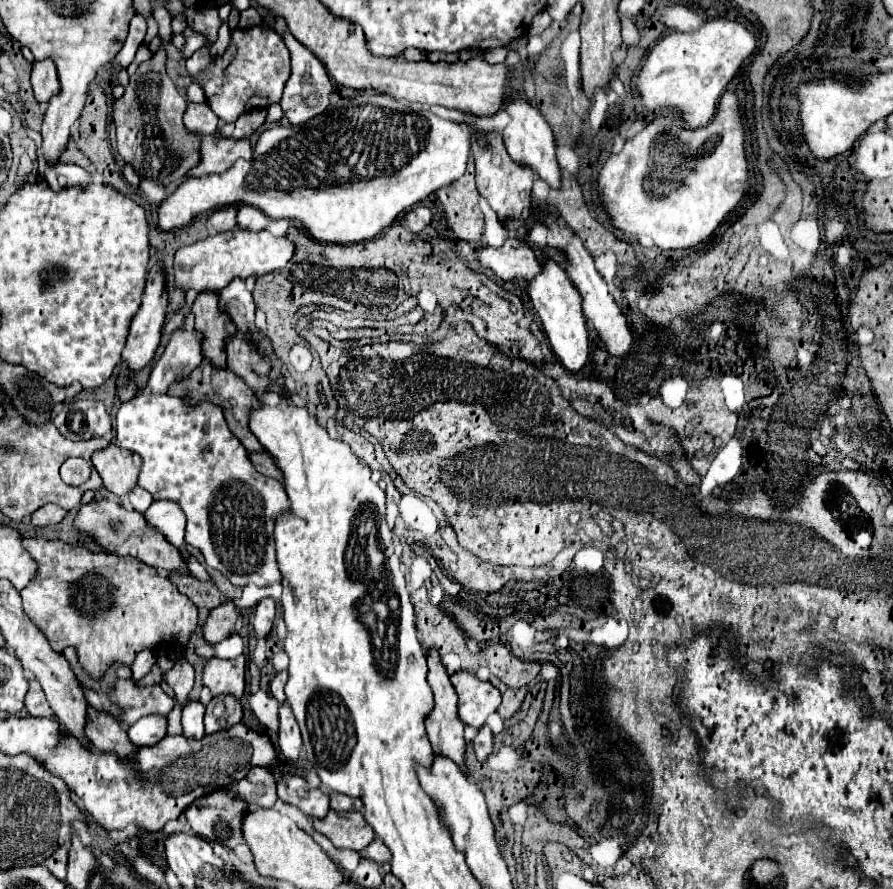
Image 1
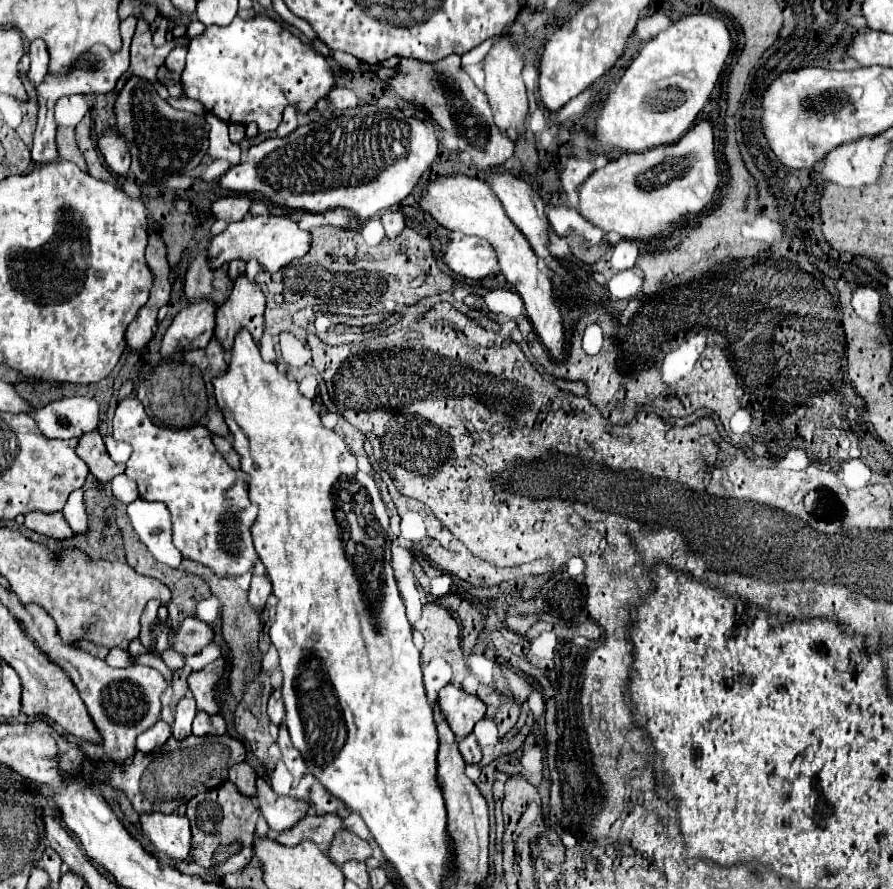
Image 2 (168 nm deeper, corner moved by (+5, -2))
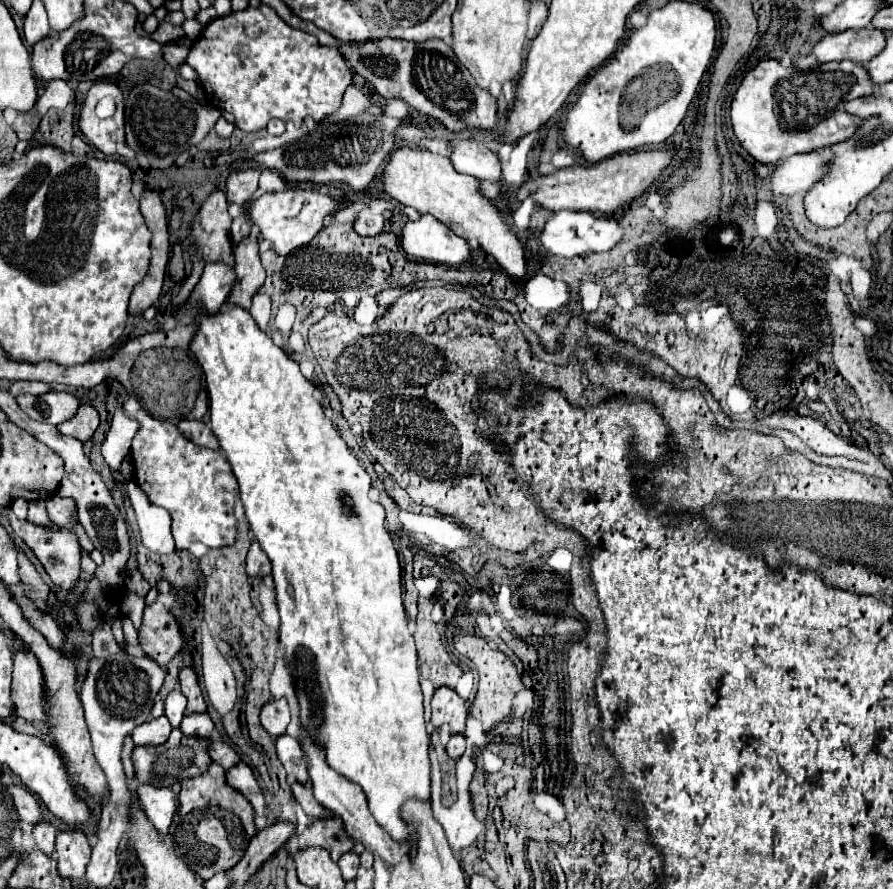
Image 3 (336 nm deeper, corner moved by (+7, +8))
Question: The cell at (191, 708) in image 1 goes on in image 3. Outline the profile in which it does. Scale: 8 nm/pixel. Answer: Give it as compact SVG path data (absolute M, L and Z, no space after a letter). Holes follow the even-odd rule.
M176 688L176 690L172 690L172 692L166 696L164 704L166 704L166 712L164 712L166 718L170 720L170 724L172 724L174 728L178 728L180 722L182 722L182 718L184 718L186 696Z

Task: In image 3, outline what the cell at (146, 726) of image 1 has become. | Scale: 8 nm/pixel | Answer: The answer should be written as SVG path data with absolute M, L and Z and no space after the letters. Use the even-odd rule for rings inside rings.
M166 716L150 718L150 720L146 720L134 728L132 740L134 740L134 744L142 744L142 746L146 746L146 744L158 746L158 744L168 740L170 730L172 730L172 726L170 726Z

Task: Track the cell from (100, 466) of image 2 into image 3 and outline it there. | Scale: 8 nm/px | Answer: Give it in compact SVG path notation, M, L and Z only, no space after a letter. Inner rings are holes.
M82 404L82 408L78 408L78 416L74 416L74 420L68 420L66 424L60 424L58 430L80 442L86 442L86 440L92 440L98 424L100 420L98 420L96 408Z

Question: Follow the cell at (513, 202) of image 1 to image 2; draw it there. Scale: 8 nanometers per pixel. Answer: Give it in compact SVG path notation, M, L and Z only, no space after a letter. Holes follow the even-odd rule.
M448 56L434 64L424 64L412 58L402 58L398 62L398 74L394 74L386 84L404 102L414 104L430 114L430 118L442 128L458 138L458 148L466 152L472 164L488 172L502 166L514 154L514 142L506 130L500 130L492 118L492 110L482 90L476 88L472 78L462 70L460 56Z

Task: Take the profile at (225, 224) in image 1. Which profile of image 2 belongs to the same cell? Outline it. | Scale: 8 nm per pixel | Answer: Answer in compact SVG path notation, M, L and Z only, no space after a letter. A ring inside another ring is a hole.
M232 194L232 196L224 196L224 198L218 198L214 204L212 204L212 214L216 218L222 218L226 220L228 224L230 222L238 222L240 218L244 218L248 214L248 208L250 208L252 200L246 196L246 194Z

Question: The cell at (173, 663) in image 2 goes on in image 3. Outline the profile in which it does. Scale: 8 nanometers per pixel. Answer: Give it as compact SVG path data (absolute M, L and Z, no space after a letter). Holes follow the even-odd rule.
M126 592L122 600L122 614L126 614L140 630L142 618L144 618L144 598L138 598L134 592Z

